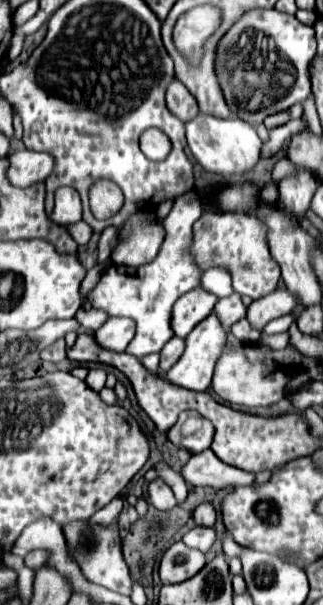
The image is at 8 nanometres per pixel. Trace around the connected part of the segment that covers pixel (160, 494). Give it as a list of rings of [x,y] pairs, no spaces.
[[[159,476],[149,484],[149,498],[157,510],[171,510],[173,506],[177,506],[173,490]]]

